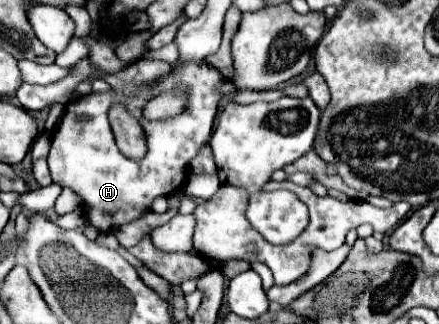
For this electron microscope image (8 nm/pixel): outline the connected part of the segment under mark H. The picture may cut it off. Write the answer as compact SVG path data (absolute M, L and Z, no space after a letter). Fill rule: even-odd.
M203 61L185 65L185 69L177 69L177 65L173 65L173 77L165 77L165 81L161 81L161 89L141 89L137 97L127 97L121 91L89 93L67 105L67 111L53 135L47 161L53 181L63 187L71 187L77 195L81 195L87 209L87 225L95 227L97 231L121 227L147 213L155 197L169 197L183 187L191 159L211 137L217 103L221 99L217 83L221 81L223 77ZM165 89L187 89L187 111L173 117L173 121L147 121L141 113L145 103ZM113 103L125 105L147 135L147 153L137 163L127 159L115 145L107 119L107 111ZM81 115L87 115L89 121L79 121Z

